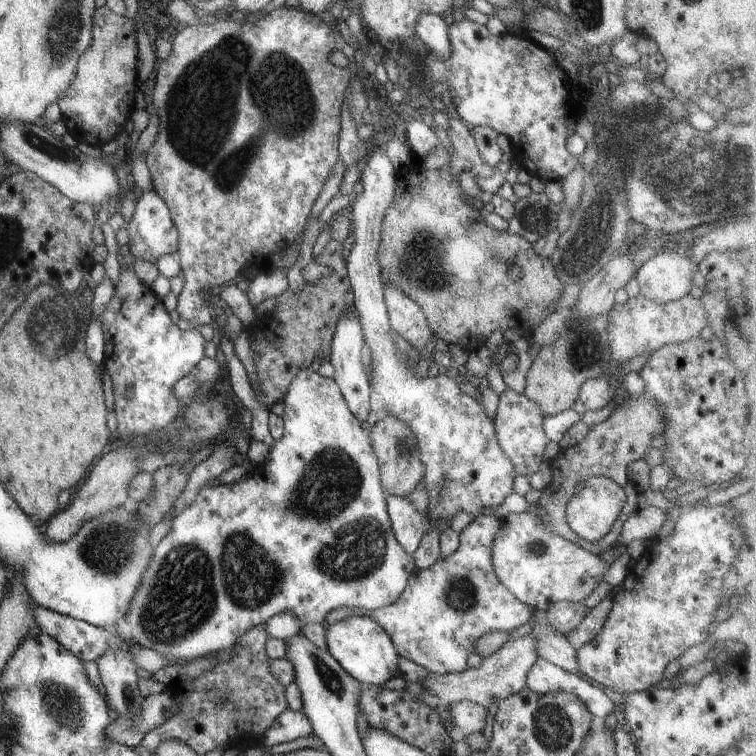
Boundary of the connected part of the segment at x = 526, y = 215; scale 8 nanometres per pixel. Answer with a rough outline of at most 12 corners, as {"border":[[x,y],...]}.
{"border":[[543,193],[514,202],[506,231],[534,243],[556,228],[562,203]]}

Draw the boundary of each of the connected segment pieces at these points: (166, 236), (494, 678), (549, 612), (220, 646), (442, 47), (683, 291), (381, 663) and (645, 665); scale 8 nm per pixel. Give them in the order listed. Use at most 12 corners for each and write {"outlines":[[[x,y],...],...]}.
{"outlines":[[[139,193],[125,223],[126,251],[154,262],[175,253],[178,232],[165,201]],[[534,636],[505,641],[478,668],[427,672],[418,684],[443,705],[487,710],[526,686]],[[558,600],[545,611],[561,634],[589,612],[581,601]],[[290,382],[282,437],[203,486],[123,620],[169,661],[278,612],[391,604],[368,431]],[[422,12],[414,30],[427,51],[446,59],[448,26],[438,14]],[[688,246],[665,250],[635,271],[655,304],[685,296],[695,265]],[[371,618],[324,630],[326,651],[351,678],[397,676],[395,647]],[[741,500],[677,504],[599,634],[581,677],[663,684],[715,630],[724,574],[754,532]]]}

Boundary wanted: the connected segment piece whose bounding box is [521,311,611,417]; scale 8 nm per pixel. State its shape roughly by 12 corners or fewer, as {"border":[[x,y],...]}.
{"border":[[607,312],[573,313],[521,393],[543,416],[571,408],[611,360]]}

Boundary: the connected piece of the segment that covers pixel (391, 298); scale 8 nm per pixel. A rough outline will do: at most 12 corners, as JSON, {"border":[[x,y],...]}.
{"border":[[393,283],[384,301],[393,332],[423,352],[433,332],[422,308]]}

